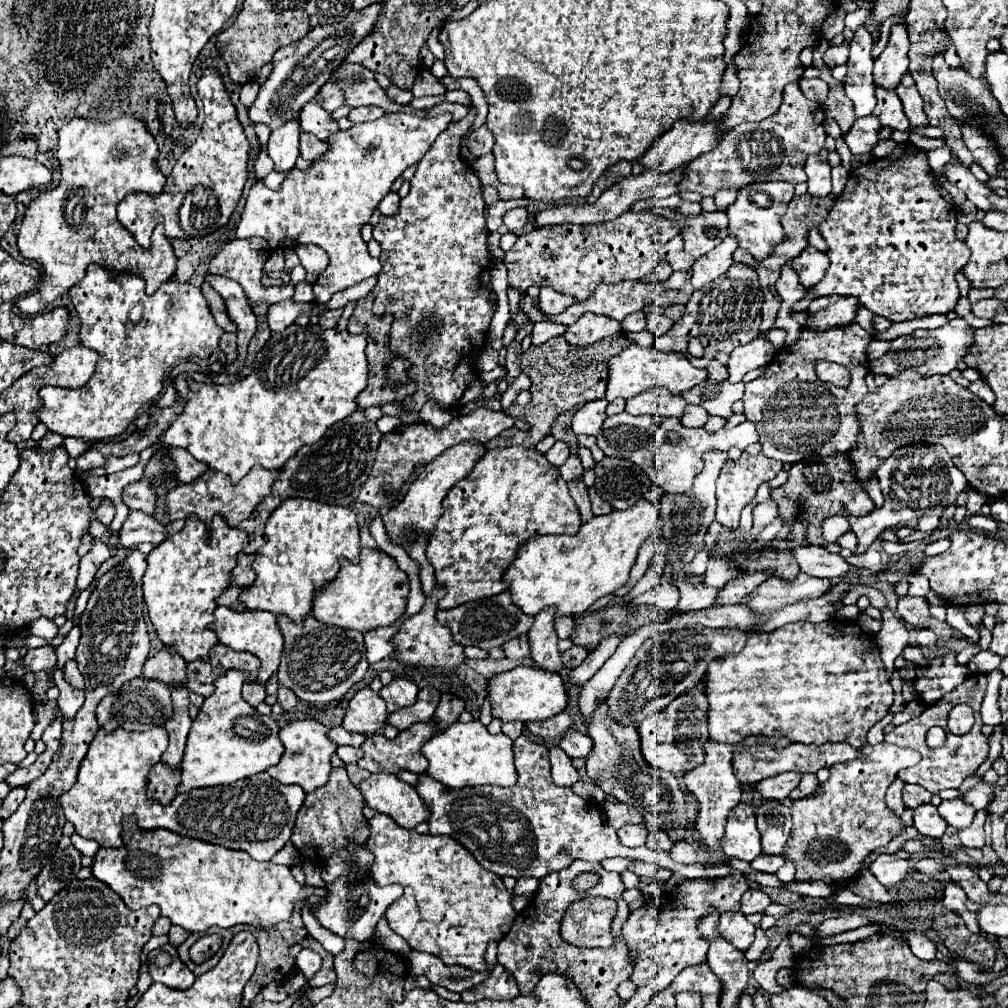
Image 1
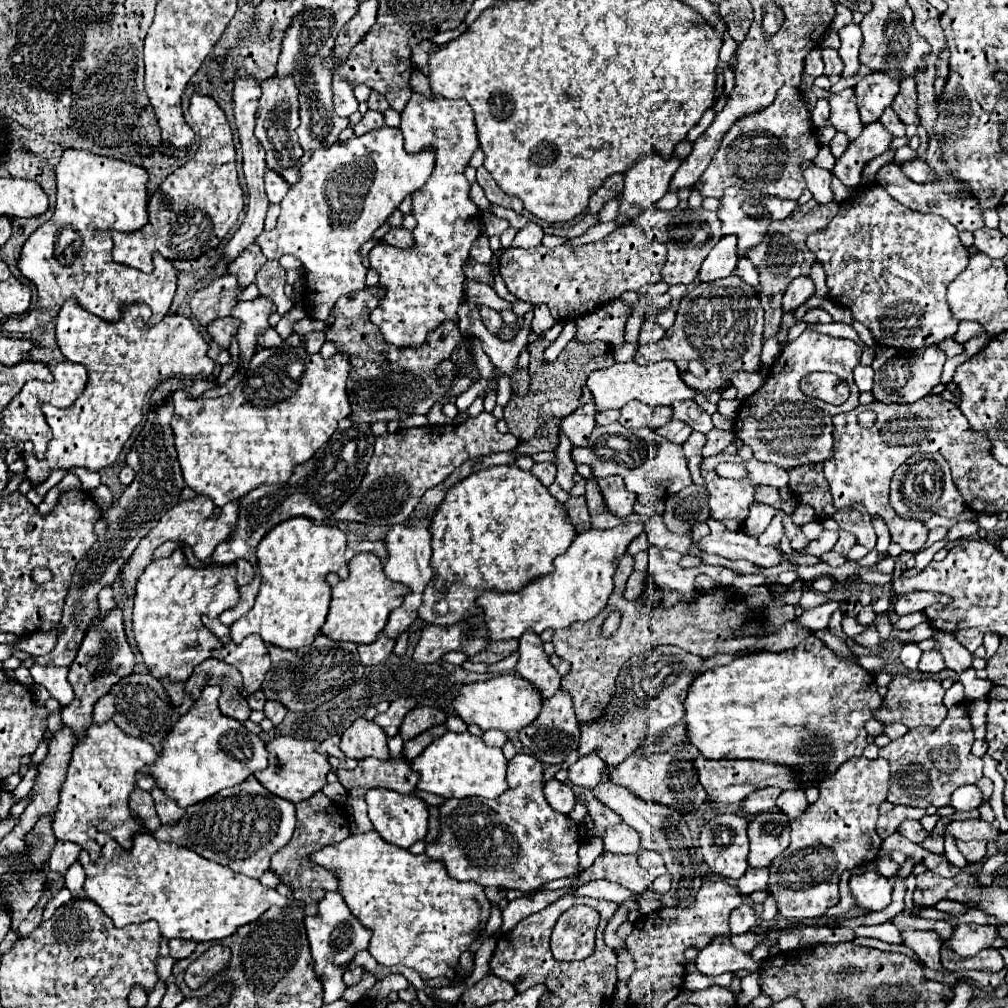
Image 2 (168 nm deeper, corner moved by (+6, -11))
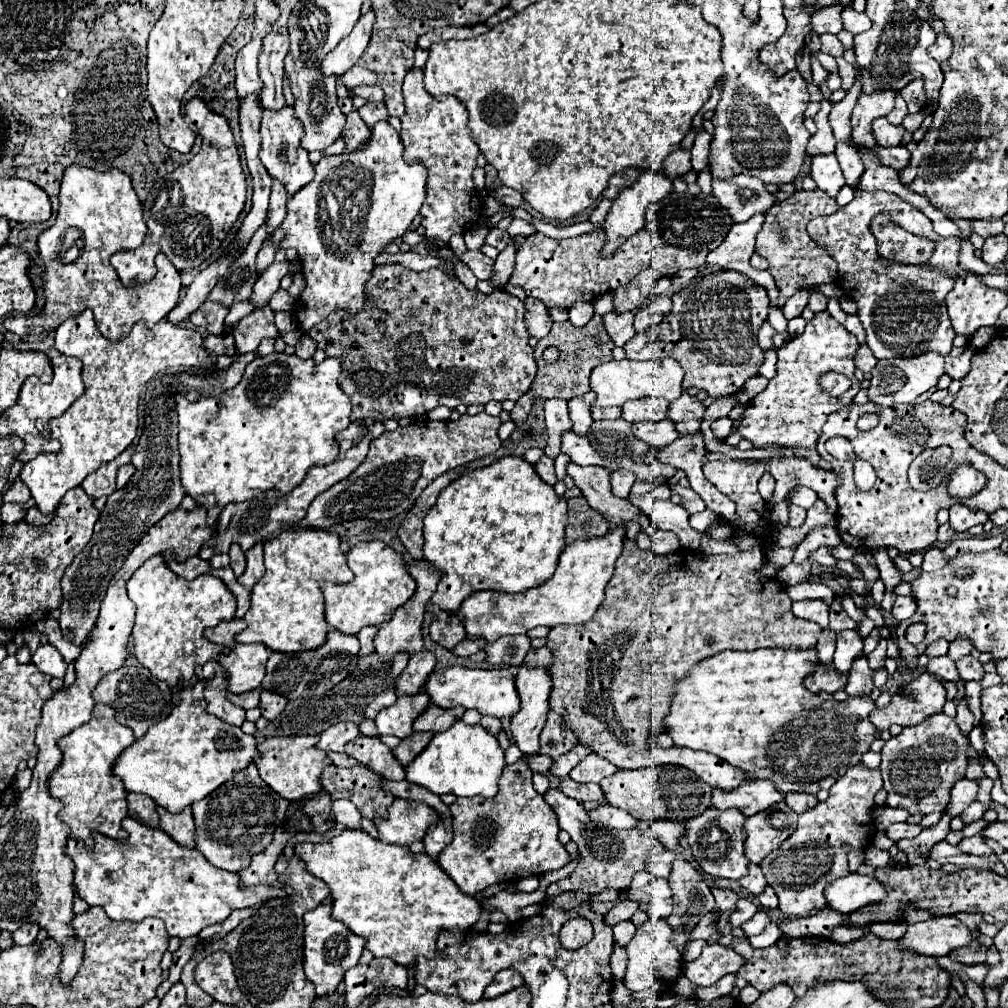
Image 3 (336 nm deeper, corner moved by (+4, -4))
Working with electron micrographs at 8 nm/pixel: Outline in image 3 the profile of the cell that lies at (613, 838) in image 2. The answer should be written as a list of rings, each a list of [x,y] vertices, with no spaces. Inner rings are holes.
[[[609,804],[599,806],[597,810],[591,810],[589,816],[593,822],[607,826],[607,828],[625,828],[627,830],[627,828],[637,826],[637,820],[633,816],[629,816],[629,812],[625,812],[621,808],[613,808]]]

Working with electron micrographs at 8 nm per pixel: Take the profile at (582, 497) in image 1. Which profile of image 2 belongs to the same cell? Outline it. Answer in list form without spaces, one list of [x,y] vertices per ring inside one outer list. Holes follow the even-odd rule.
[[[561,433],[561,443],[559,447],[555,449],[555,465],[557,465],[557,483],[561,485],[561,489],[565,493],[571,493],[575,481],[573,481],[573,475],[575,475],[575,463],[571,461],[571,443],[567,443],[567,437]]]

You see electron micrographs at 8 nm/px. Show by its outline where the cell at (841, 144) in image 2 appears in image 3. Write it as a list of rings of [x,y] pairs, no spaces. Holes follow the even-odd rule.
[[[839,142],[837,150],[835,150],[835,156],[837,156],[839,164],[841,164],[841,170],[843,170],[845,178],[847,178],[847,184],[851,188],[857,188],[857,184],[859,184],[863,172],[865,172],[865,166],[863,166],[857,150],[849,142]]]

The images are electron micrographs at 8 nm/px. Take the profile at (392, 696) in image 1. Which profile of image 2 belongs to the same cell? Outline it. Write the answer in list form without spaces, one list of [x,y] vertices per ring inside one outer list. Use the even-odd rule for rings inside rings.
[[[407,697],[407,699],[395,699],[389,709],[385,713],[377,713],[375,715],[375,723],[391,737],[399,731],[399,725],[403,721],[403,717],[407,715],[407,711],[411,711],[417,705],[415,699]]]

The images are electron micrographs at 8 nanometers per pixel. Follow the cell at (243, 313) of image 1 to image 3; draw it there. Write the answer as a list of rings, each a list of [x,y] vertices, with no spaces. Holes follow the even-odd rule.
[[[207,300],[197,312],[193,312],[193,316],[189,316],[189,322],[197,328],[205,328],[209,334],[223,334],[223,330],[225,330],[223,320],[225,320],[227,312],[229,312],[229,308],[225,304]]]

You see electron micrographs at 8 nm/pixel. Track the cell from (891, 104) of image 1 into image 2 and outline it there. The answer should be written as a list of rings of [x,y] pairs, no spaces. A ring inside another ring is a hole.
[[[891,107],[885,109],[885,113],[879,119],[883,123],[883,127],[893,135],[893,137],[905,137],[905,125],[901,123],[901,119],[895,115],[895,111]]]

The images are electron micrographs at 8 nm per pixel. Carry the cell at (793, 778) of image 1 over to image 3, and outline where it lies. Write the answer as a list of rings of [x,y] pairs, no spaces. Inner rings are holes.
[[[755,780],[755,782],[741,782],[739,788],[733,790],[711,790],[711,806],[717,810],[727,808],[739,808],[745,816],[755,816],[757,812],[763,812],[771,808],[775,802],[783,800],[781,792],[769,784],[769,780]]]

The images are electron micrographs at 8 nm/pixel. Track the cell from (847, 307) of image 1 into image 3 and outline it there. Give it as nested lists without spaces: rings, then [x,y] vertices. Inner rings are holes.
[[[811,292],[811,296],[809,296],[809,308],[811,308],[813,312],[825,310],[825,308],[827,308],[827,298],[825,298],[821,292]]]

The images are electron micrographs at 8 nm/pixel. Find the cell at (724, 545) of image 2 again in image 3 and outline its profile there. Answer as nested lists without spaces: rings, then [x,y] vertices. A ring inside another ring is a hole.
[[[651,492],[641,494],[641,496],[631,494],[627,500],[633,506],[637,506],[643,514],[647,514],[657,528],[675,532],[679,536],[683,548],[697,550],[701,546],[703,534],[689,526],[689,512],[681,504],[673,504],[671,500],[651,498]]]

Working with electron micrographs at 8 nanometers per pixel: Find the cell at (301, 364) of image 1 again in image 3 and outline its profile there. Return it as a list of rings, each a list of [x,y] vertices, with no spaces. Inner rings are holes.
[[[269,354],[269,356],[259,356],[259,360],[253,360],[253,364],[247,366],[241,382],[237,384],[237,388],[223,392],[217,398],[209,398],[209,400],[199,400],[199,402],[187,402],[185,396],[177,396],[177,420],[179,420],[179,474],[181,474],[181,484],[185,488],[185,492],[197,502],[197,506],[207,510],[207,524],[213,528],[215,522],[219,520],[221,510],[231,504],[231,502],[245,502],[255,498],[259,492],[267,492],[267,490],[279,490],[279,492],[291,492],[297,484],[301,484],[301,480],[305,478],[307,470],[315,464],[329,464],[333,460],[337,460],[339,456],[339,444],[335,442],[335,434],[339,430],[345,430],[349,426],[349,414],[351,414],[351,404],[349,398],[341,392],[337,378],[341,372],[341,360],[339,358],[325,358],[321,364],[313,364],[313,360],[301,360],[297,356],[287,356],[287,354]],[[215,402],[221,402],[223,408],[215,408]]]

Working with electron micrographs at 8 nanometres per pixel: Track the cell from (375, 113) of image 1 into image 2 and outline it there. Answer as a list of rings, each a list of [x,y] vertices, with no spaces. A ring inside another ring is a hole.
[[[367,111],[365,115],[363,115],[363,119],[353,127],[353,131],[355,131],[355,135],[365,135],[367,131],[373,131],[373,129],[379,129],[379,127],[383,127],[385,123],[383,123],[383,115],[379,113],[379,111]]]

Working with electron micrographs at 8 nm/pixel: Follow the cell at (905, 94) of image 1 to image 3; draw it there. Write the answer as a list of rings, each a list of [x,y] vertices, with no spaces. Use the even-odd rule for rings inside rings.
[[[913,80],[913,82],[907,84],[899,94],[901,94],[903,100],[907,102],[909,112],[919,112],[919,110],[923,110],[923,106],[925,106],[925,102],[927,102],[921,80]]]

